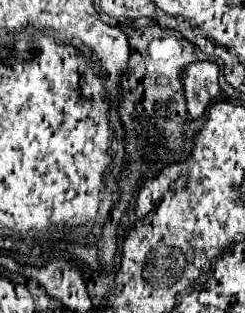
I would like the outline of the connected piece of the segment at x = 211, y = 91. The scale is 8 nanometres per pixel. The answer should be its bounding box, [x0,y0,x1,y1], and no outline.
[183,61,219,119]

